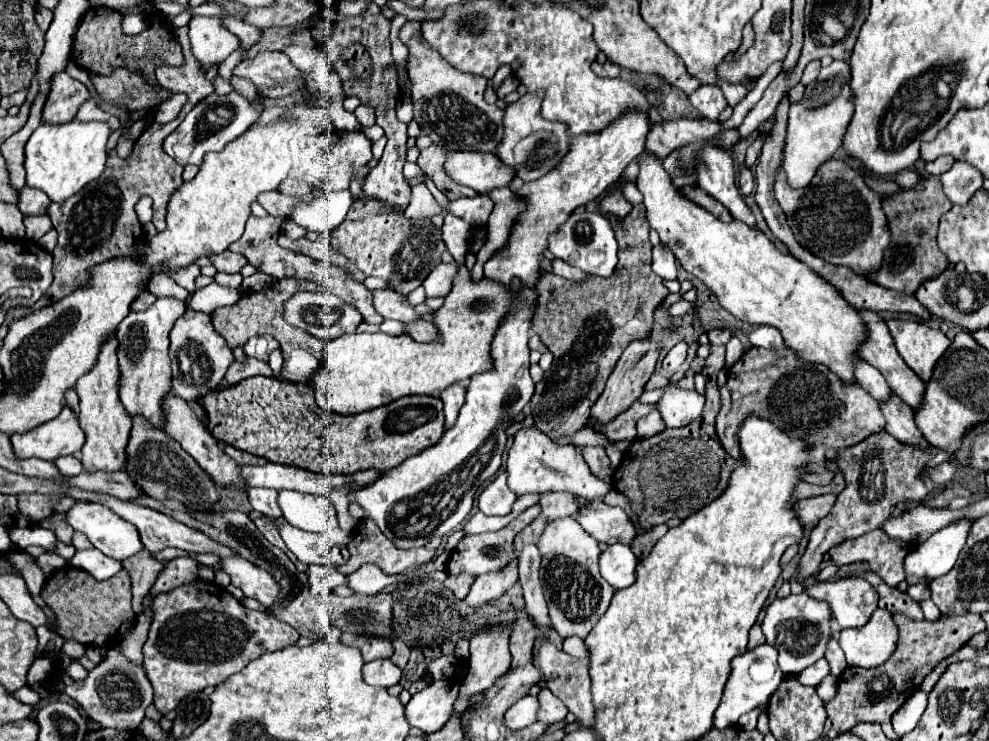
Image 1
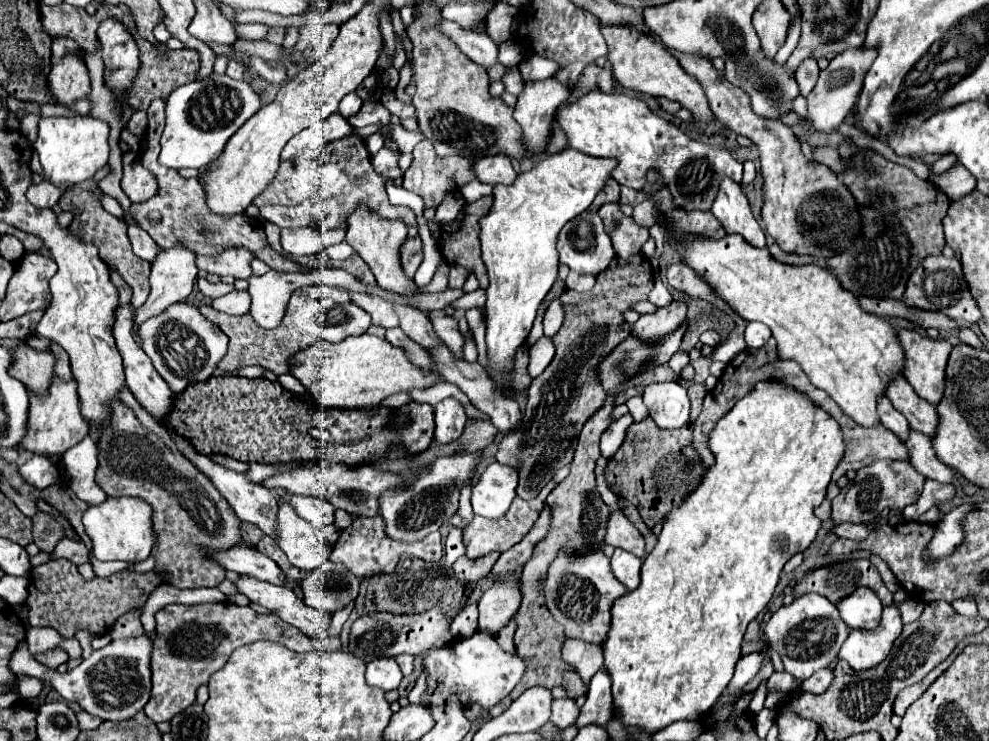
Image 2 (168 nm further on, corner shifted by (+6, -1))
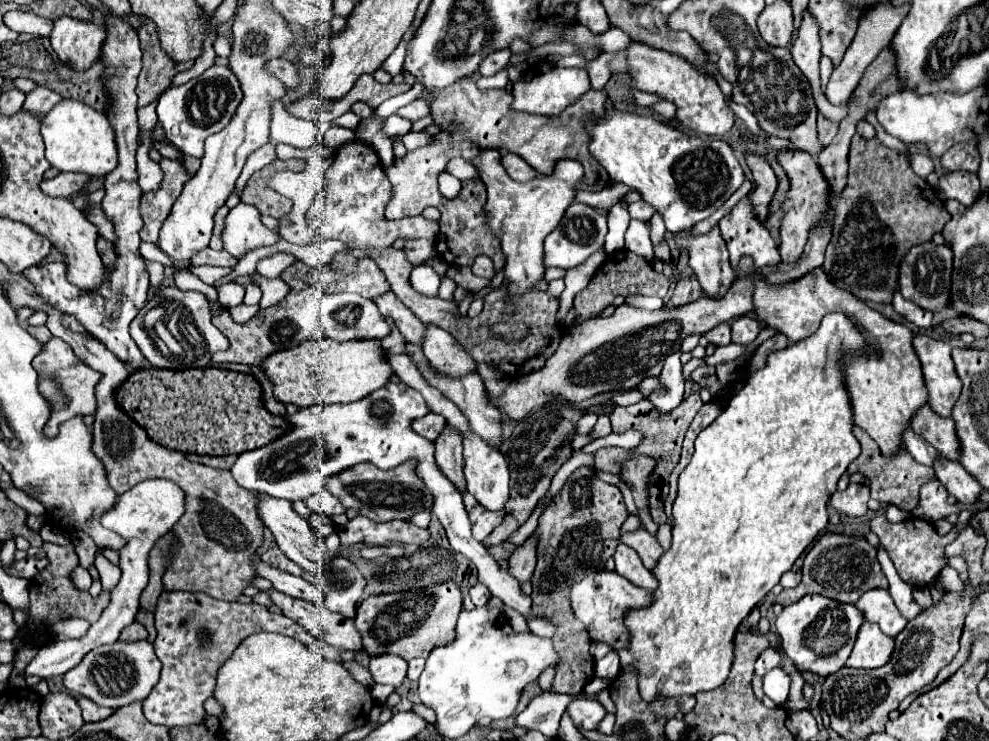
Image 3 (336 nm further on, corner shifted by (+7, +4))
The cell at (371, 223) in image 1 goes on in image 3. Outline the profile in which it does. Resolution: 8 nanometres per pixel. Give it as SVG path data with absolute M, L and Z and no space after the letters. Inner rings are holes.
M406 240L404 242L404 254L408 254L408 262L418 266L424 260L430 260L436 256L434 240Z

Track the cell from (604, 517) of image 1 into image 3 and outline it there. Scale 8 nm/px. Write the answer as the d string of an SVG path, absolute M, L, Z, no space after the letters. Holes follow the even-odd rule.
M644 528L630 534L622 534L622 542L638 552L648 570L652 570L656 566L656 560L660 560L660 556L664 554L664 548L658 544L658 540Z

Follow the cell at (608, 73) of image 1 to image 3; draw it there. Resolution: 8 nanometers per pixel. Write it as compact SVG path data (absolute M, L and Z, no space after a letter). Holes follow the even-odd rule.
M462 78L456 84L444 88L444 92L432 92L432 116L434 122L442 126L442 130L450 132L454 142L470 140L478 148L504 148L522 157L534 170L540 174L552 174L558 160L570 158L578 160L584 166L584 176L578 190L600 192L604 190L610 180L606 174L600 174L602 166L598 160L588 152L588 132L584 132L584 116L602 116L606 90L588 90L578 102L568 106L558 118L534 116L524 112L512 112L512 94L508 90L488 90L480 92L476 86L476 78Z

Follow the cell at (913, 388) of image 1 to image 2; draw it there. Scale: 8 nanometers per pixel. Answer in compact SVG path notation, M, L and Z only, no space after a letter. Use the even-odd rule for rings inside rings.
M901 375L893 377L893 381L889 381L889 389L885 395L893 403L893 407L905 415L905 419L913 429L925 433L927 437L933 435L937 427L935 405L929 405L929 401L917 397L915 389L909 385L905 377Z

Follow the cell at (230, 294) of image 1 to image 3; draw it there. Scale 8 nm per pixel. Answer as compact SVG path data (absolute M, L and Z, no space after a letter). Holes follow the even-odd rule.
M242 304L242 306L236 306L236 308L230 308L230 314L232 314L232 318L238 324L242 324L246 320L252 320L252 316L256 316L258 310L260 310L260 306L246 306L246 304Z

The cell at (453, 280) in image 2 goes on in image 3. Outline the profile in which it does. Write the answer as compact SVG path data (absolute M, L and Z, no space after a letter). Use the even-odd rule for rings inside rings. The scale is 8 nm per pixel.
M478 256L478 258L474 260L474 264L472 264L472 272L474 272L476 276L482 276L482 278L492 278L492 276L496 274L494 264L492 264L492 260L490 260L488 256Z

